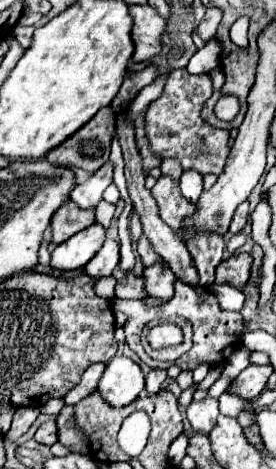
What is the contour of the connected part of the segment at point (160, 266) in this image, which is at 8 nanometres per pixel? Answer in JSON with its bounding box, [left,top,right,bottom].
[144,261,174,299]

